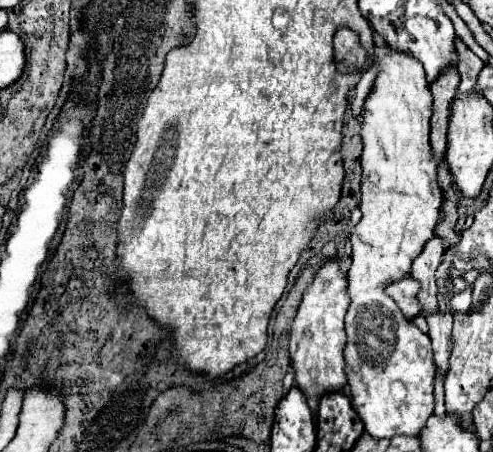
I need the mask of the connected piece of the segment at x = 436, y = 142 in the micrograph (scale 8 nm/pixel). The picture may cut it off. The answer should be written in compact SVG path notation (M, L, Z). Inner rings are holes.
M447 67L441 71L441 75L433 81L431 93L433 93L433 115L431 115L431 147L433 157L441 163L447 149L447 121L449 121L449 103L453 101L457 93L457 67Z

